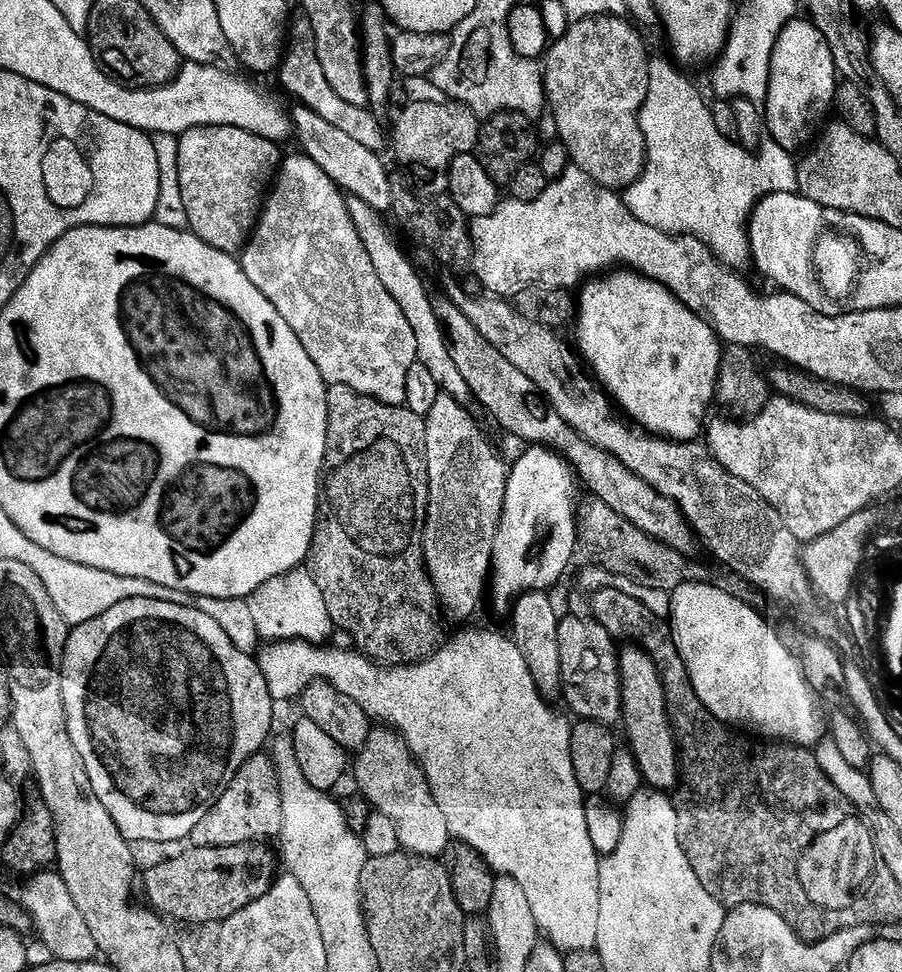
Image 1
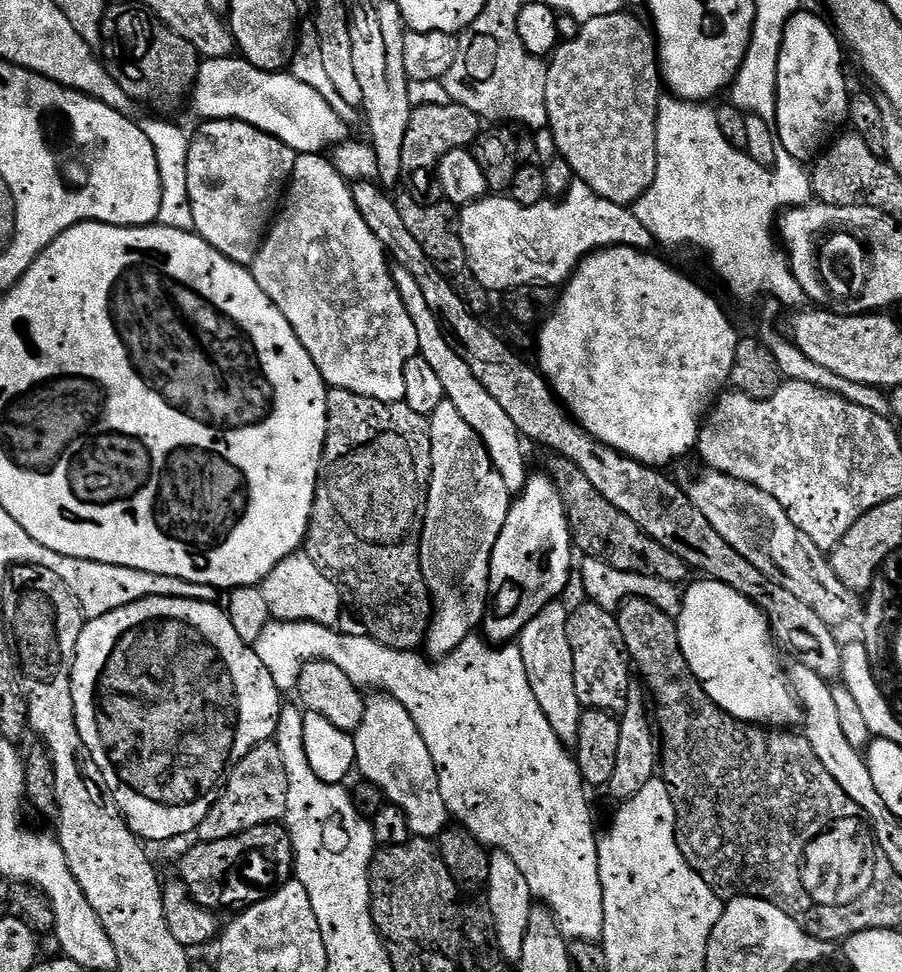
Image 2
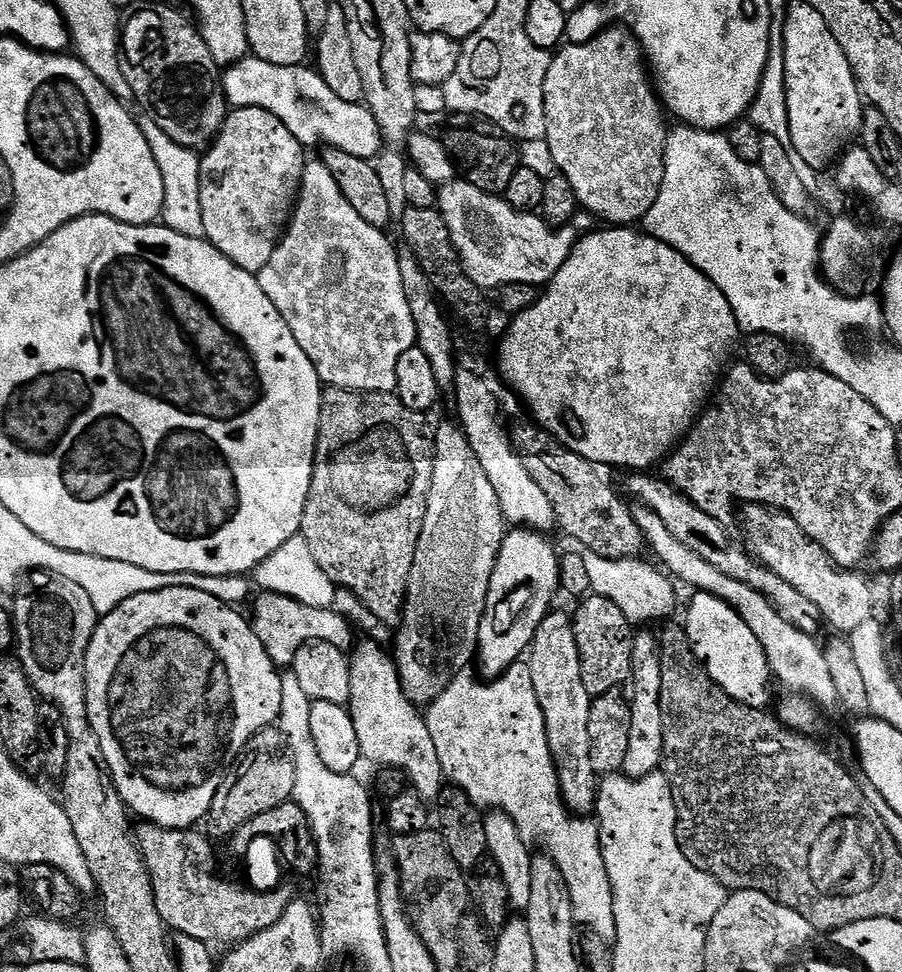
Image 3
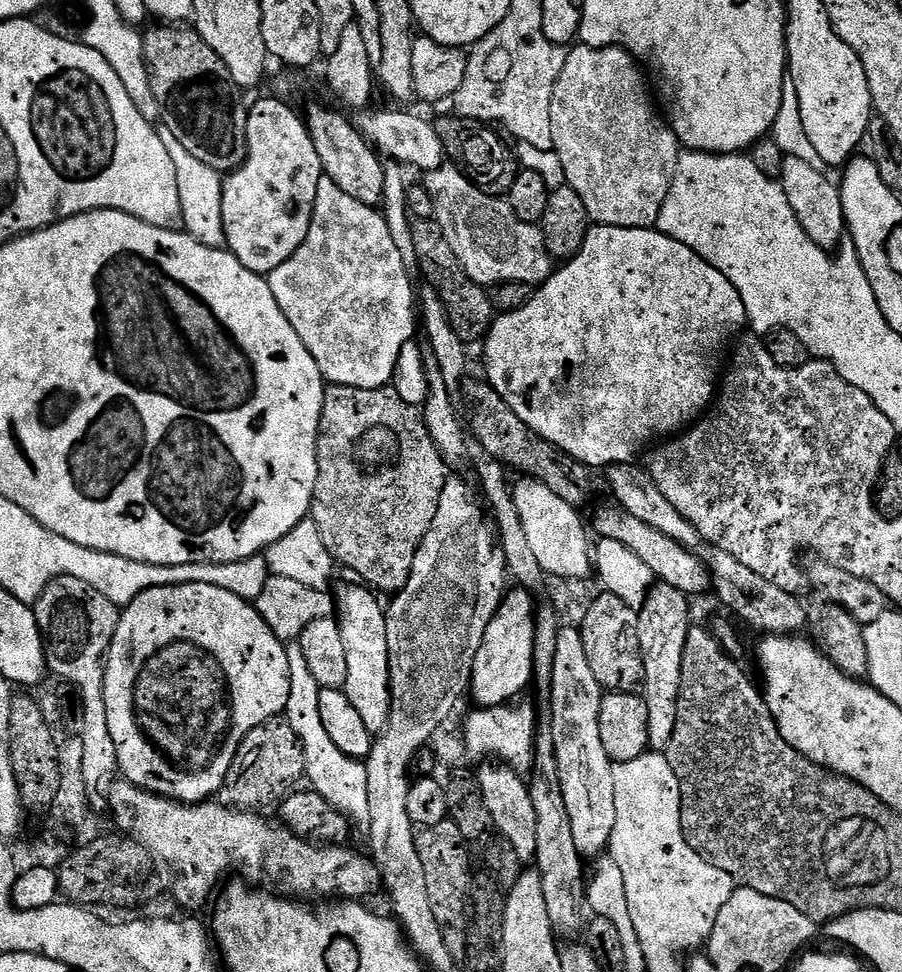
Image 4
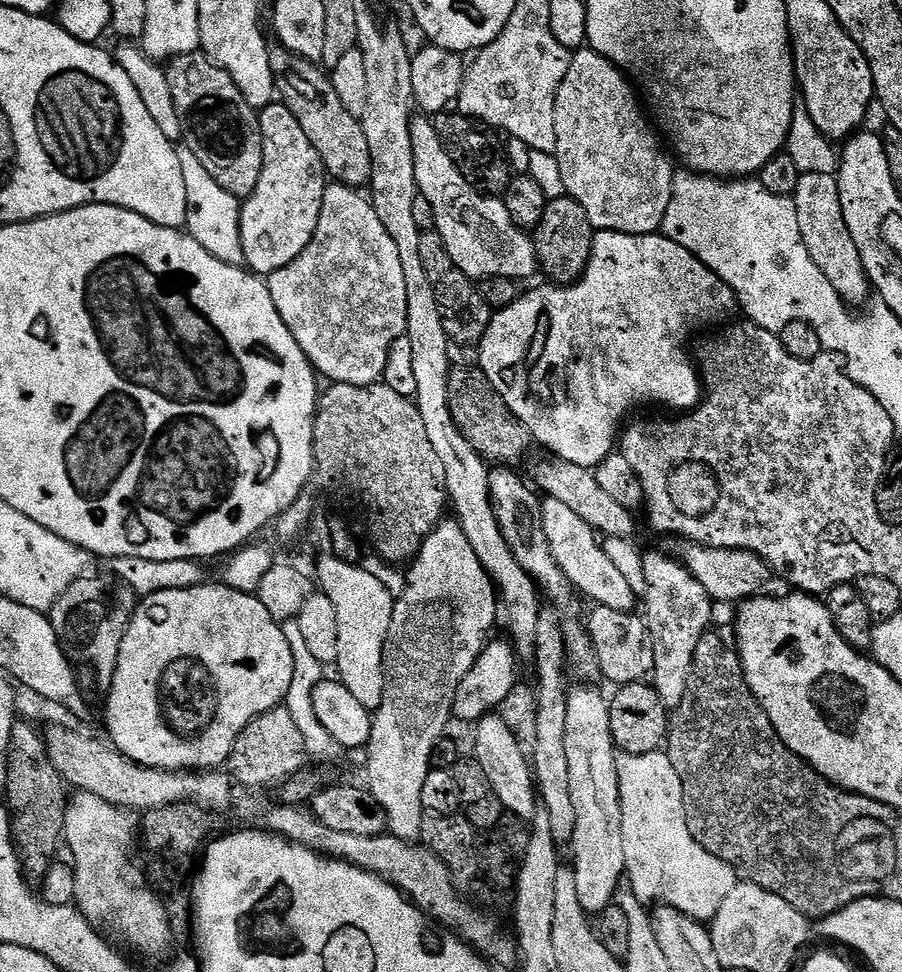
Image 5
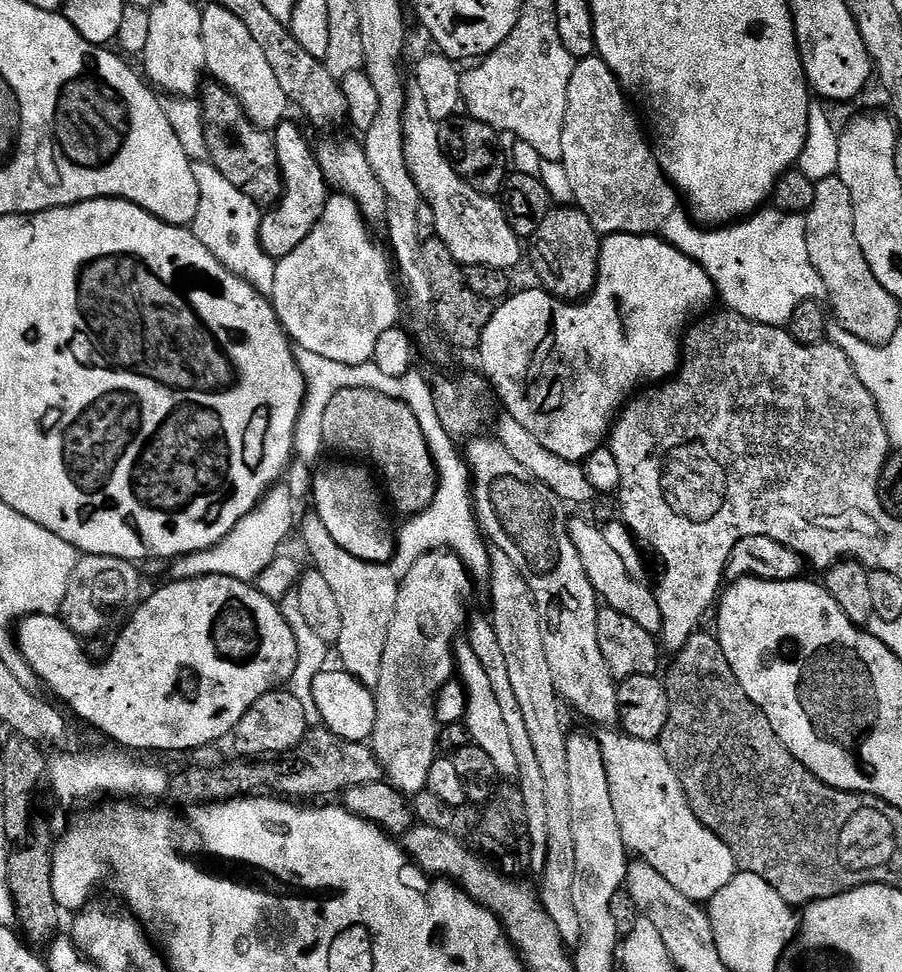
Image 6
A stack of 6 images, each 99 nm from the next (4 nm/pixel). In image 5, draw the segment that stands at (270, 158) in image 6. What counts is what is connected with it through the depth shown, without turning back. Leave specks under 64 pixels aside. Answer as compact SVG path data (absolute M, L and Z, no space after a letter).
M199 51L188 56L177 56L167 69L168 86L174 102L174 110L178 114L178 122L182 126L182 144L202 162L206 174L237 198L247 198L258 186L258 178L262 178L264 169L264 139L260 133L260 117L242 98L242 90L234 86L234 78L226 74L207 56Z

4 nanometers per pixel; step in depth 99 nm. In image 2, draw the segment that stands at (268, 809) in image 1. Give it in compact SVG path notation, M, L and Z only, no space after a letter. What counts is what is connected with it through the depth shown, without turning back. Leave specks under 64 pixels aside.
M275 739L254 746L250 754L246 754L246 758L242 758L229 771L222 791L212 803L206 818L202 818L198 829L199 839L221 840L242 834L254 826L283 821L287 793L286 766L282 766L282 750L278 750Z

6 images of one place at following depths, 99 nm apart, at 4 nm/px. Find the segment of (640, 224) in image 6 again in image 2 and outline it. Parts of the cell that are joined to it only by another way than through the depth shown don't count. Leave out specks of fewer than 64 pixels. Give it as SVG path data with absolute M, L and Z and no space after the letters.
M628 10L611 12L598 18L590 18L579 25L576 37L573 40L564 40L552 53L547 61L548 73L546 74L546 110L548 111L547 131L554 134L556 151L563 160L570 162L570 170L575 179L586 182L594 194L606 198L615 204L625 206L635 205L642 194L654 182L654 174L658 170L658 146L656 145L656 115L662 95L662 77L660 75L660 62L658 59L658 41L654 35L653 29L647 23L643 24L639 20L639 15L633 14Z

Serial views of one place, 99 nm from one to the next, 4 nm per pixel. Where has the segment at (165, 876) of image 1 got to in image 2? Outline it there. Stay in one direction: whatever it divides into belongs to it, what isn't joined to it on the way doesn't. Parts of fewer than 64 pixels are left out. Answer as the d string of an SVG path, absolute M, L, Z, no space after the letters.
M283 823L263 824L254 826L242 834L234 834L230 838L221 840L205 840L196 845L180 860L180 883L186 885L190 899L201 908L217 910L216 908L234 908L243 910L251 907L258 900L256 888L248 884L246 877L240 873L240 863L251 852L261 848L268 855L272 868L281 878L288 878L294 872L294 857L292 854L292 840L288 837L287 827Z

